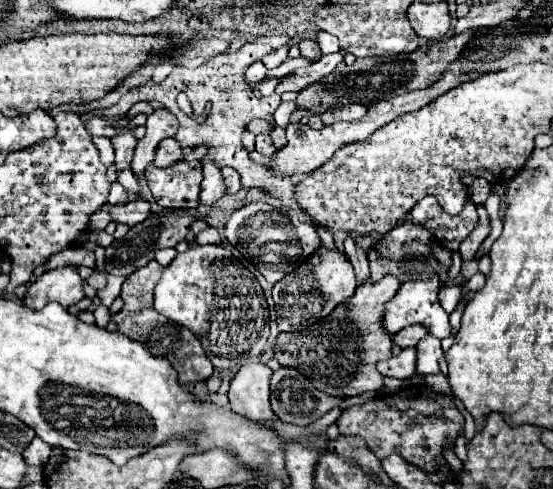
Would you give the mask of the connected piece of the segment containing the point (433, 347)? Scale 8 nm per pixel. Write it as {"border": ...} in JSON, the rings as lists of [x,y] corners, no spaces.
{"border":[[[428,334],[426,338],[420,340],[420,344],[416,344],[416,352],[418,352],[418,362],[416,362],[416,372],[418,374],[438,374],[438,360],[442,358],[442,348],[440,348],[440,340],[434,338],[432,334]]]}

